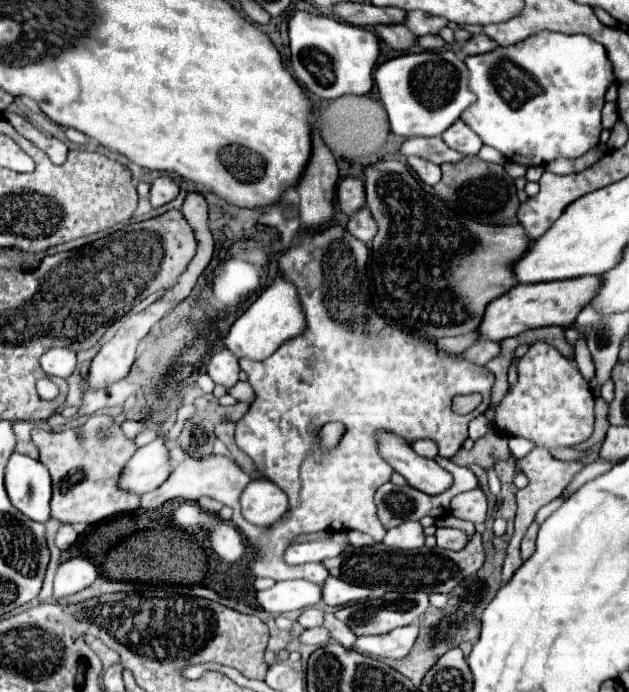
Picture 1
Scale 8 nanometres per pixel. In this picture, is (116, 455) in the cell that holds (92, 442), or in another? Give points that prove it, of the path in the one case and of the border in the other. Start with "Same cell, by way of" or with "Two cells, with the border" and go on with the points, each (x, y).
Same cell, by way of (103, 450)

